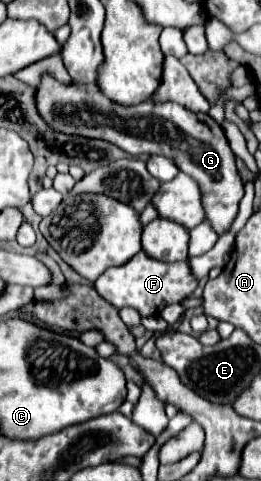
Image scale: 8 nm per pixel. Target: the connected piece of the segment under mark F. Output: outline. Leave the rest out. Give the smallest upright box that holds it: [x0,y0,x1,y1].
[95,252,199,316]

